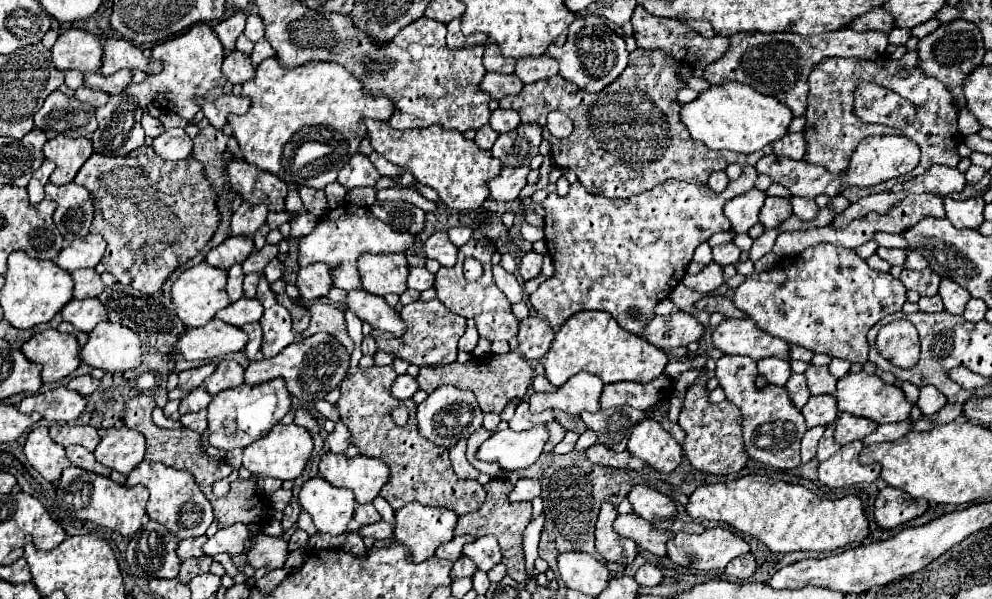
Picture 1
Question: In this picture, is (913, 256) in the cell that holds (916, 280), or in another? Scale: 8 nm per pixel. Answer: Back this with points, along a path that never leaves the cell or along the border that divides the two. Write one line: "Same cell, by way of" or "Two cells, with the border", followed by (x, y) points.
Two cells, with the border (905, 268), (911, 269), (912, 271), (923, 271), (926, 270), (929, 266)

